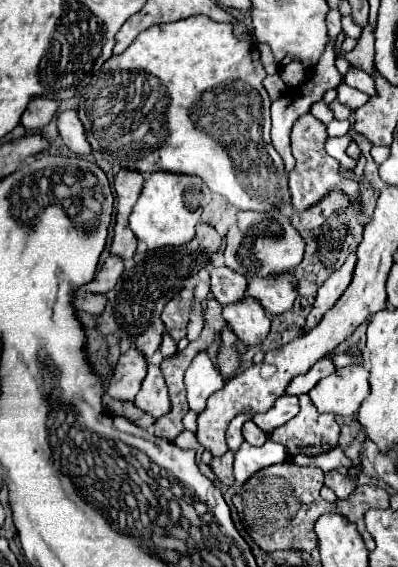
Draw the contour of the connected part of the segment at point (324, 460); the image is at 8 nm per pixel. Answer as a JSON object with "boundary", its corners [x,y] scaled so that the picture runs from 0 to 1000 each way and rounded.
{"boundary":[[[849,787],[832,792],[827,797],[799,802],[799,804],[774,804],[766,801],[746,801],[736,808],[736,815],[744,820],[791,820],[809,827],[814,834],[822,834],[837,827],[849,827],[857,822],[879,825],[884,824],[882,811],[867,804],[859,792]]]}

